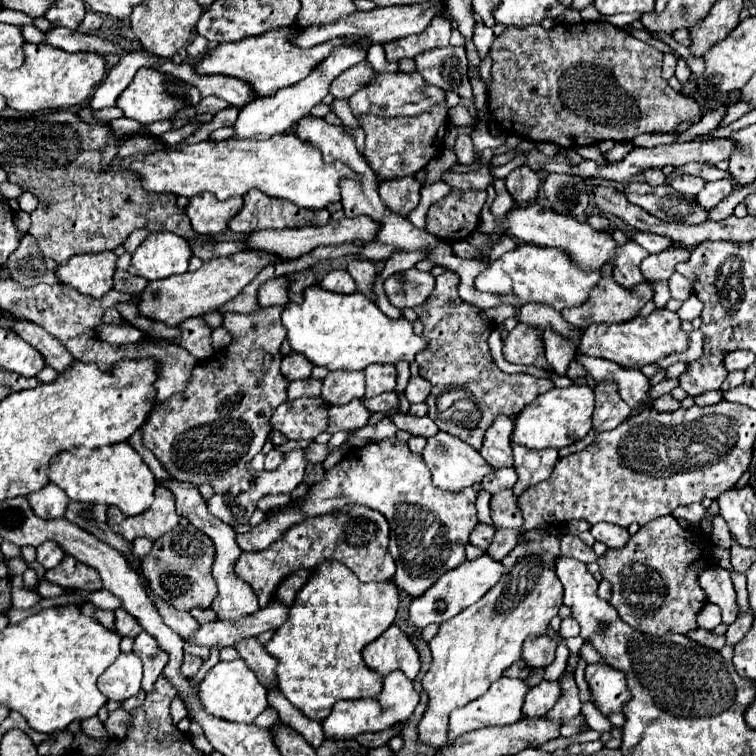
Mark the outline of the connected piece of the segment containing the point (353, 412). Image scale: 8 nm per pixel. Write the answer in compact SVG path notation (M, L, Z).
M351 400L345 406L331 406L329 408L329 424L327 424L327 432L335 434L339 430L355 430L355 428L363 428L369 420L371 412L367 408L363 408L361 400Z

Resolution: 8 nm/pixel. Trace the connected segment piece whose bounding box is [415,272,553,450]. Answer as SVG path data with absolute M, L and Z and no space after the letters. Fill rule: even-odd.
M443 272L437 276L437 284L431 296L415 308L425 330L427 348L415 356L419 364L419 376L431 382L431 394L427 396L429 418L449 434L459 436L475 450L481 448L485 430L491 426L495 416L517 416L525 404L531 404L539 394L553 388L549 378L537 378L529 374L505 374L495 364L489 350L489 334L493 322L487 314L467 302L457 294L459 276Z

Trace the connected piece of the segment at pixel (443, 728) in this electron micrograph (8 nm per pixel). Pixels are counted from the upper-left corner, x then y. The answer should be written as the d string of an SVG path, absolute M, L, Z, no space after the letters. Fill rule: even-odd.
M547 536L541 542L515 546L501 562L505 572L501 580L459 616L441 624L439 634L429 642L433 662L421 684L429 696L427 710L417 726L419 740L433 750L439 750L449 740L449 714L455 708L483 696L491 682L521 660L523 642L529 636L547 634L551 618L563 606L563 586L555 574L555 558L559 558L559 538Z

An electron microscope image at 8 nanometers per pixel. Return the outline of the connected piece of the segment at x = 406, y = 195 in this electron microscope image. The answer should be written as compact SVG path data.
M403 176L403 180L383 180L379 184L381 200L397 214L407 216L419 202L421 184L413 176Z

